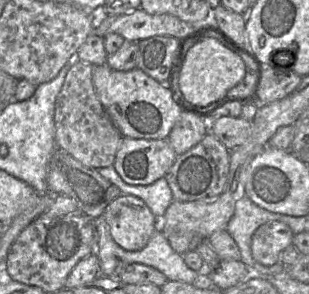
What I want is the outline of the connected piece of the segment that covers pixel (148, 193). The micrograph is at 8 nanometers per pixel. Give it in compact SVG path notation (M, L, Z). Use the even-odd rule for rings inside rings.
M114 166L99 168L97 171L124 194L143 200L158 219L164 216L168 206L174 201L172 191L165 178L160 178L150 185L129 185L122 180Z

